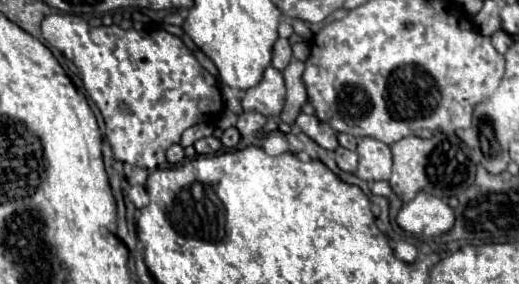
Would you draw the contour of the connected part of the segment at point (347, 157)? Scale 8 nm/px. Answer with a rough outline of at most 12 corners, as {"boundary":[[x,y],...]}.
{"boundary":[[336,149],[336,163],[346,173],[356,173],[358,155]]}

